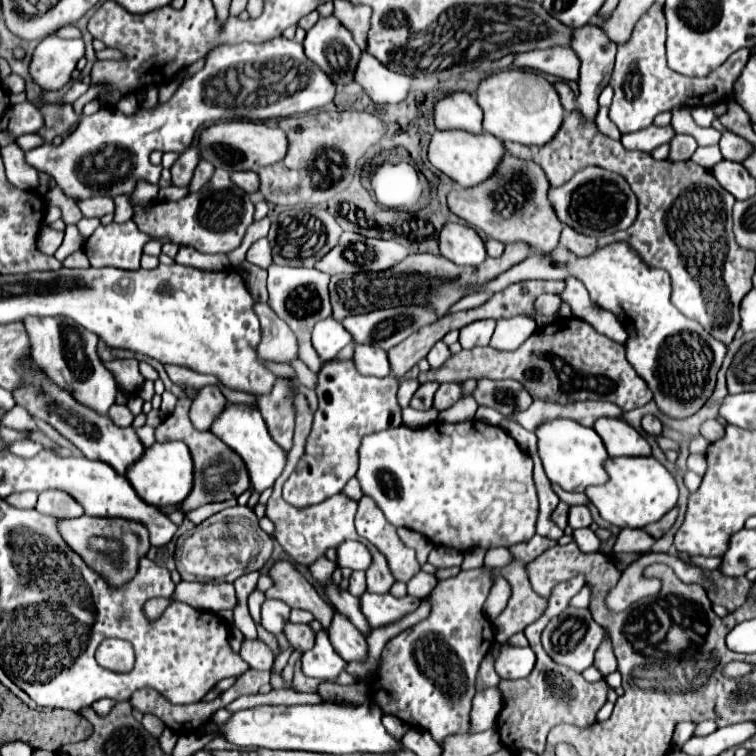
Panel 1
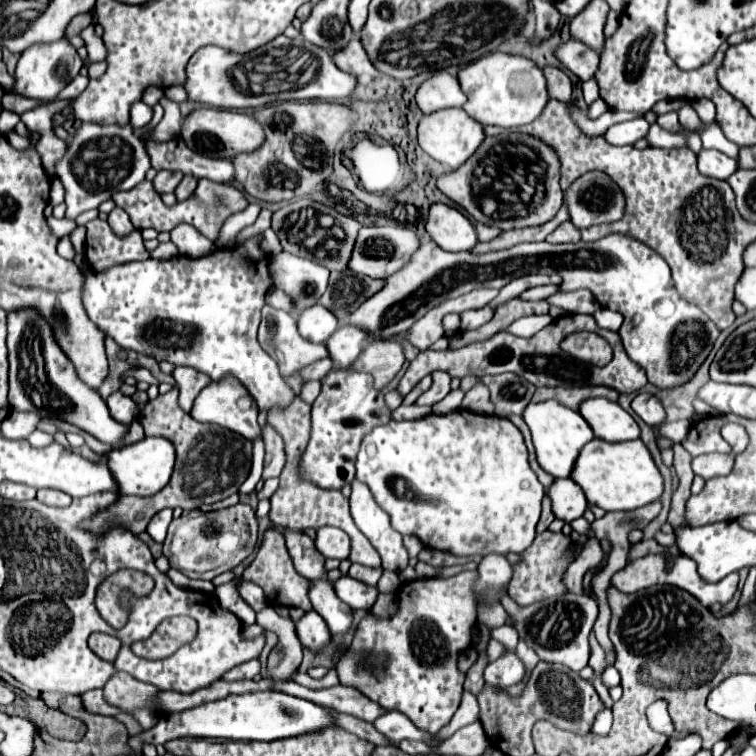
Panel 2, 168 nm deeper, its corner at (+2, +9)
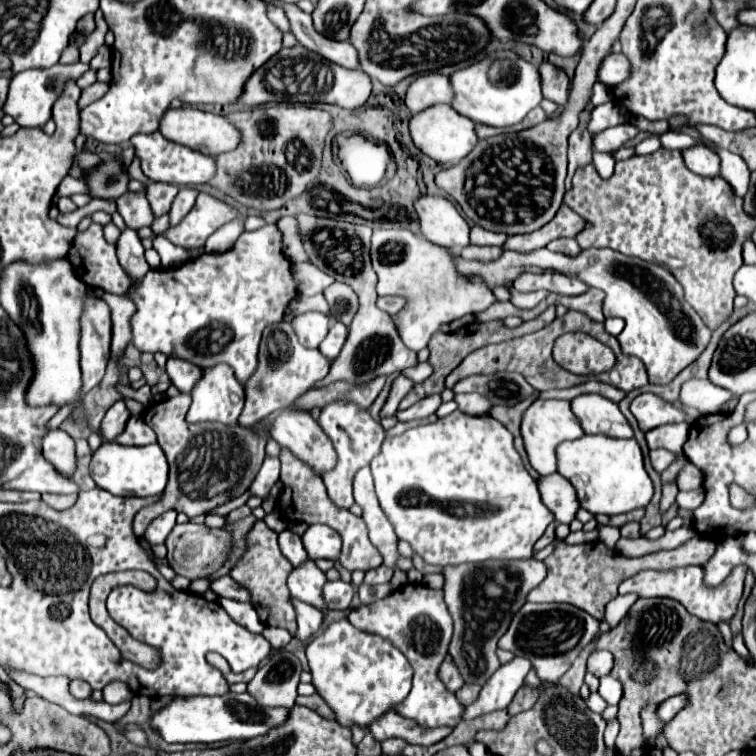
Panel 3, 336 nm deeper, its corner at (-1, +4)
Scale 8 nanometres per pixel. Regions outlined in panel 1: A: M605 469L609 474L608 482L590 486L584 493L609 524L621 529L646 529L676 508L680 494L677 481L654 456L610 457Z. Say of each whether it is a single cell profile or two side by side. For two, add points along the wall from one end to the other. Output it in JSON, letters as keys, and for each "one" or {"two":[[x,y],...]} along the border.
{"A":"one"}

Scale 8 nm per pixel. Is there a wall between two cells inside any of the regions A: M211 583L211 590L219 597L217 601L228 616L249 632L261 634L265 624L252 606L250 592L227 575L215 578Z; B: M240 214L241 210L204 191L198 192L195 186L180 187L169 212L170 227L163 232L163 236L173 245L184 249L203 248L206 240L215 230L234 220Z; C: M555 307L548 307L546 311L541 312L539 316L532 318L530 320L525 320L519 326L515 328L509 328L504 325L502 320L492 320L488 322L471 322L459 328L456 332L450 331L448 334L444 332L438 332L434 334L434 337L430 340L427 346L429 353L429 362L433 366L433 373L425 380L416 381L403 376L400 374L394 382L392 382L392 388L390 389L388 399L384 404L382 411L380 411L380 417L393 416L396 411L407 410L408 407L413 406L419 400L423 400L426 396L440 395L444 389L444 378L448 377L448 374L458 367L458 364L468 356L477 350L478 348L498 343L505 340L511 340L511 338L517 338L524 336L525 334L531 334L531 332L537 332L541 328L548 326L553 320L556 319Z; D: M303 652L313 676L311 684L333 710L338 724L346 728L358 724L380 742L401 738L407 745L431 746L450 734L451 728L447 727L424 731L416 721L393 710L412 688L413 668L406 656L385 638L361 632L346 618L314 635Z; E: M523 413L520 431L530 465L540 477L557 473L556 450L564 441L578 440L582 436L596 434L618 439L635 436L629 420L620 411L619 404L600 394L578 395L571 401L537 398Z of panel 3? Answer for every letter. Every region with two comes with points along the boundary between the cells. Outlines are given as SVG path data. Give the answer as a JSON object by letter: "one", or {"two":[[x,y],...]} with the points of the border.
{"A":{"two":[[219,597],[223,596],[250,603]]},"B":{"two":[[199,192],[193,205],[178,222],[170,226]]},"C":{"two":[[416,381],[399,402],[399,410]]},"D":{"two":[[392,709],[386,710],[373,720],[368,727]]},"E":{"two":[[571,401],[570,409],[585,434]]}}

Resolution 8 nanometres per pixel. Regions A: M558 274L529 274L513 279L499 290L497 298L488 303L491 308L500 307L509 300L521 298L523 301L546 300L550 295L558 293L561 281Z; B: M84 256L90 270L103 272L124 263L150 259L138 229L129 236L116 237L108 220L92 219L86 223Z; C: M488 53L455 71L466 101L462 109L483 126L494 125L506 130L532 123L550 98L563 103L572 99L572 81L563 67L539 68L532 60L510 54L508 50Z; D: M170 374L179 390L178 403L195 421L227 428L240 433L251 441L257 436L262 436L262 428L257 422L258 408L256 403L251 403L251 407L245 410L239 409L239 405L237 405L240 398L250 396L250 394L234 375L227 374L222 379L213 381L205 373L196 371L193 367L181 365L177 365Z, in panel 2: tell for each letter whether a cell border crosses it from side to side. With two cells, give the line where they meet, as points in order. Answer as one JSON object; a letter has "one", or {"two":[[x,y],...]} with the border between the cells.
{"A":{"two":[[557,286],[555,284],[531,286],[526,288],[518,297]]},"B":"one","C":{"two":[[542,68],[546,83],[549,98]]},"D":{"two":[[212,380],[196,395],[190,407],[190,412]]}}

